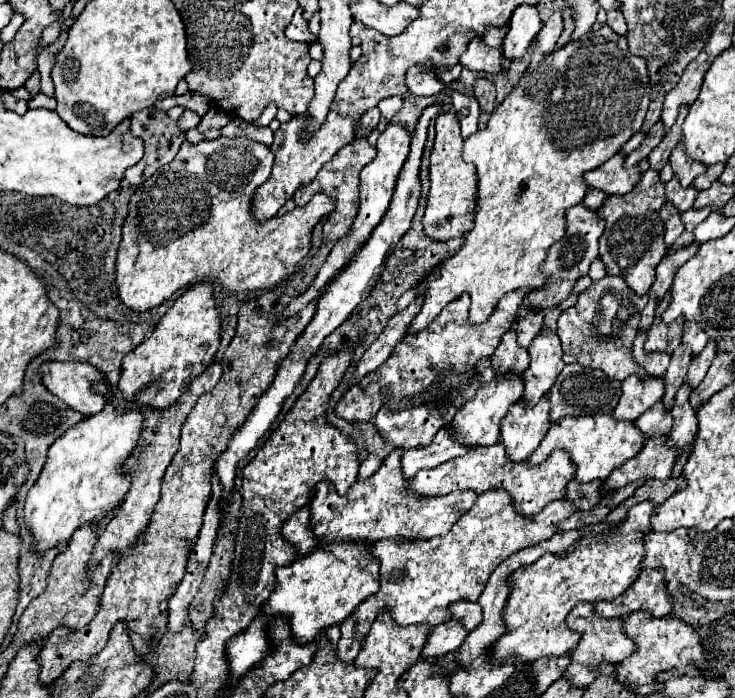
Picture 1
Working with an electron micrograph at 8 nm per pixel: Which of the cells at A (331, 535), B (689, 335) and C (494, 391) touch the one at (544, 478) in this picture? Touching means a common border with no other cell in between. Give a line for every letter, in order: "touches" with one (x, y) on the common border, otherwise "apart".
A: touches (437, 496)
B: apart
C: touches (486, 445)

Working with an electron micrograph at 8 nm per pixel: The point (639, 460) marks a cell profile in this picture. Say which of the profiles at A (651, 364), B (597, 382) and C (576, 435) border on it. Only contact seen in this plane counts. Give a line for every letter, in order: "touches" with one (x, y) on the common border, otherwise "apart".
A: apart
B: apart
C: touches (624, 461)

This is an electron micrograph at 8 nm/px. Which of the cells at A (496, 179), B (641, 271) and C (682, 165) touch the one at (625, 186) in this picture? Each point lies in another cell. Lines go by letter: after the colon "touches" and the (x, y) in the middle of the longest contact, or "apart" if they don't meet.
A: touches (595, 168)
B: touches (628, 191)
C: apart

